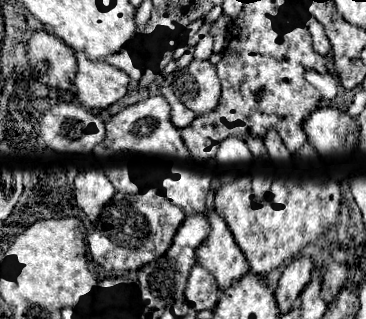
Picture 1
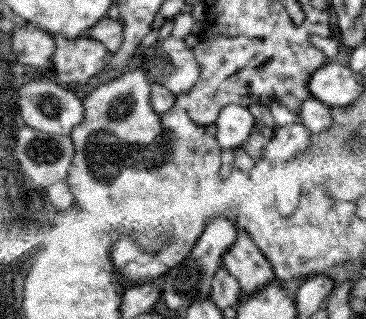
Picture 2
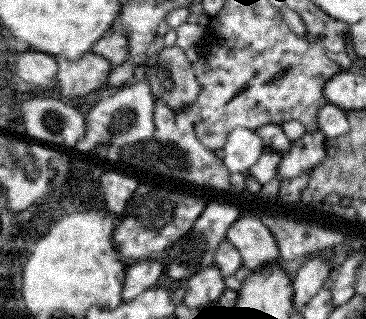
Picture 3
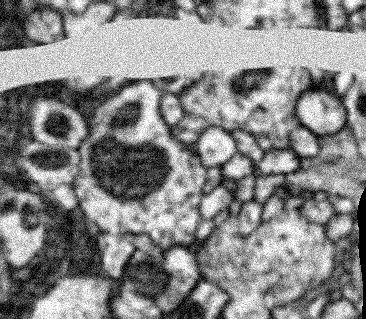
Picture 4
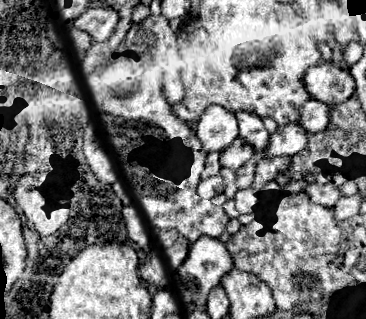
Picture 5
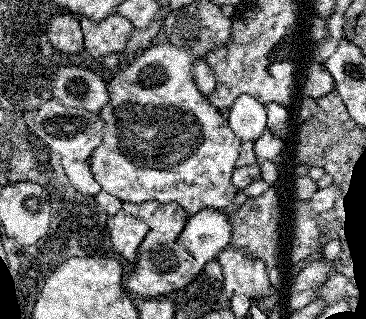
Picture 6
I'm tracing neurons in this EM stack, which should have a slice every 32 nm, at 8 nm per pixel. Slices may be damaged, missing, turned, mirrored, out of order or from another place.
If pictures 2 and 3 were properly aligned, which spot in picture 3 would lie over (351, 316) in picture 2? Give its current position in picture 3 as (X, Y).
(351, 299)

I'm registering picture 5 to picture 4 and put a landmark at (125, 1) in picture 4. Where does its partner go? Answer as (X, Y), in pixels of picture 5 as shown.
(100, 33)

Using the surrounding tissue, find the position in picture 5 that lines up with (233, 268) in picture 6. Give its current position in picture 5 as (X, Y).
(239, 293)

